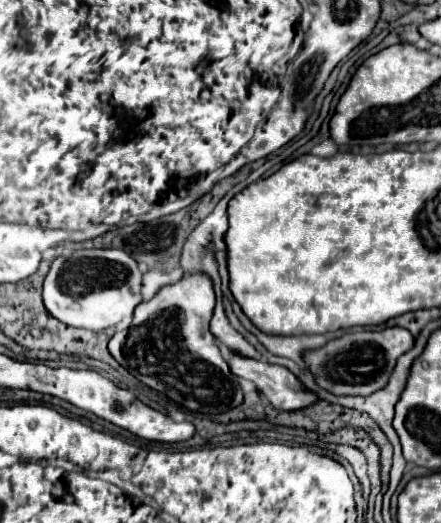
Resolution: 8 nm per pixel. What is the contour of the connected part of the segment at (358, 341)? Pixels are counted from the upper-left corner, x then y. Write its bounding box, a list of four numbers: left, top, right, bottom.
[306,327,414,395]

